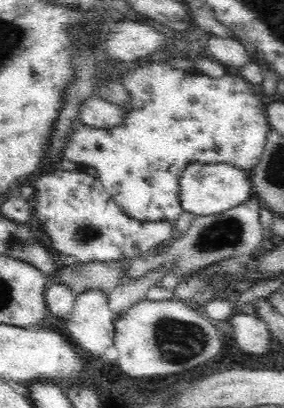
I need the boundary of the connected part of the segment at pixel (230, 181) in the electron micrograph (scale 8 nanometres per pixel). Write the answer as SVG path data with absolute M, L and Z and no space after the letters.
M191 163L179 181L182 209L186 213L193 213L195 217L224 213L254 196L251 182L251 173L246 174L229 164Z

